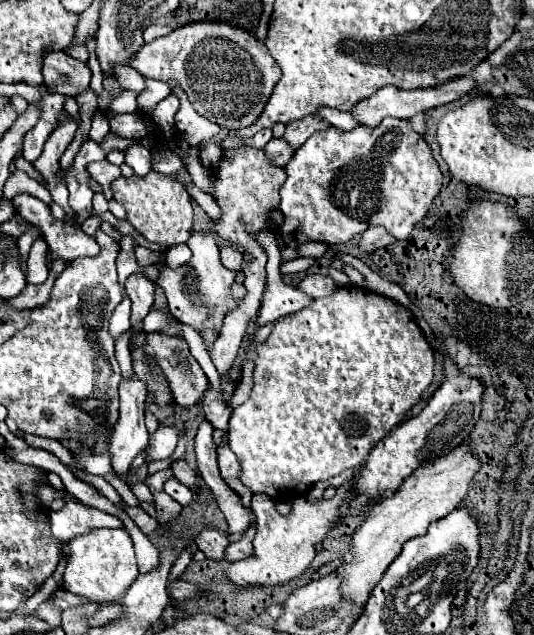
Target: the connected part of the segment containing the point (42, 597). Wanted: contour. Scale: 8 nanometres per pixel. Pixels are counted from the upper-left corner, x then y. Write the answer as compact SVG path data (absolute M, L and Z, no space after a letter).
M62 551L62 559L56 568L54 574L52 574L43 584L43 586L38 590L33 596L28 598L26 601L26 609L24 613L33 614L33 612L38 608L38 606L50 598L50 595L59 587L62 582L63 574L67 565L67 562L64 560L64 551Z

